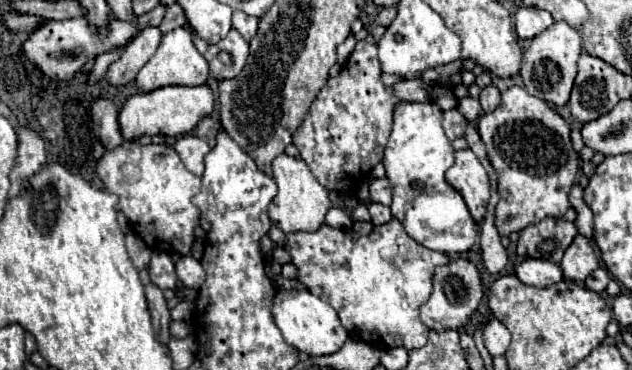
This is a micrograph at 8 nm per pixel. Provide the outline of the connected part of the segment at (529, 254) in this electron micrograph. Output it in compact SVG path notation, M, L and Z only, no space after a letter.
M544 218L542 222L530 224L520 232L516 252L524 258L538 258L558 264L576 234L578 230L572 222Z

